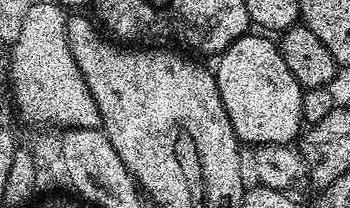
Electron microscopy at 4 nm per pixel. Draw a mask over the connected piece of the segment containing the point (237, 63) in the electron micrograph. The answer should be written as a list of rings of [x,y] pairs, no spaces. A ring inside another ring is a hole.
[[[254,35],[241,36],[217,57],[216,75],[220,98],[224,102],[224,110],[228,110],[232,130],[236,130],[243,145],[289,145],[299,139],[304,128],[302,118],[304,89],[300,82],[296,82],[292,70],[288,70],[288,62],[284,62],[281,47],[275,41],[273,44],[270,41],[273,39],[269,35]]]

